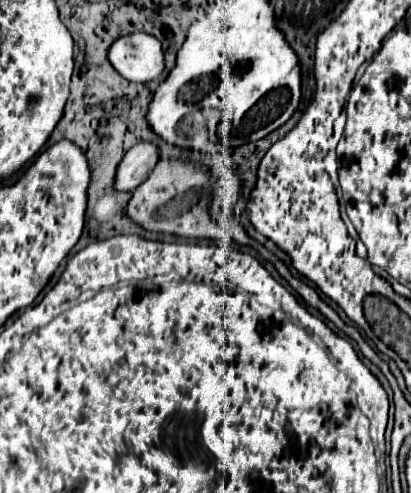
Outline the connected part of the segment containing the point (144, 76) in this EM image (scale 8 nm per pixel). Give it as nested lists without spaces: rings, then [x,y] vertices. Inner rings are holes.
[[[134,32],[118,38],[110,46],[108,56],[118,74],[130,82],[152,82],[164,70],[162,46],[154,36],[146,32]]]

